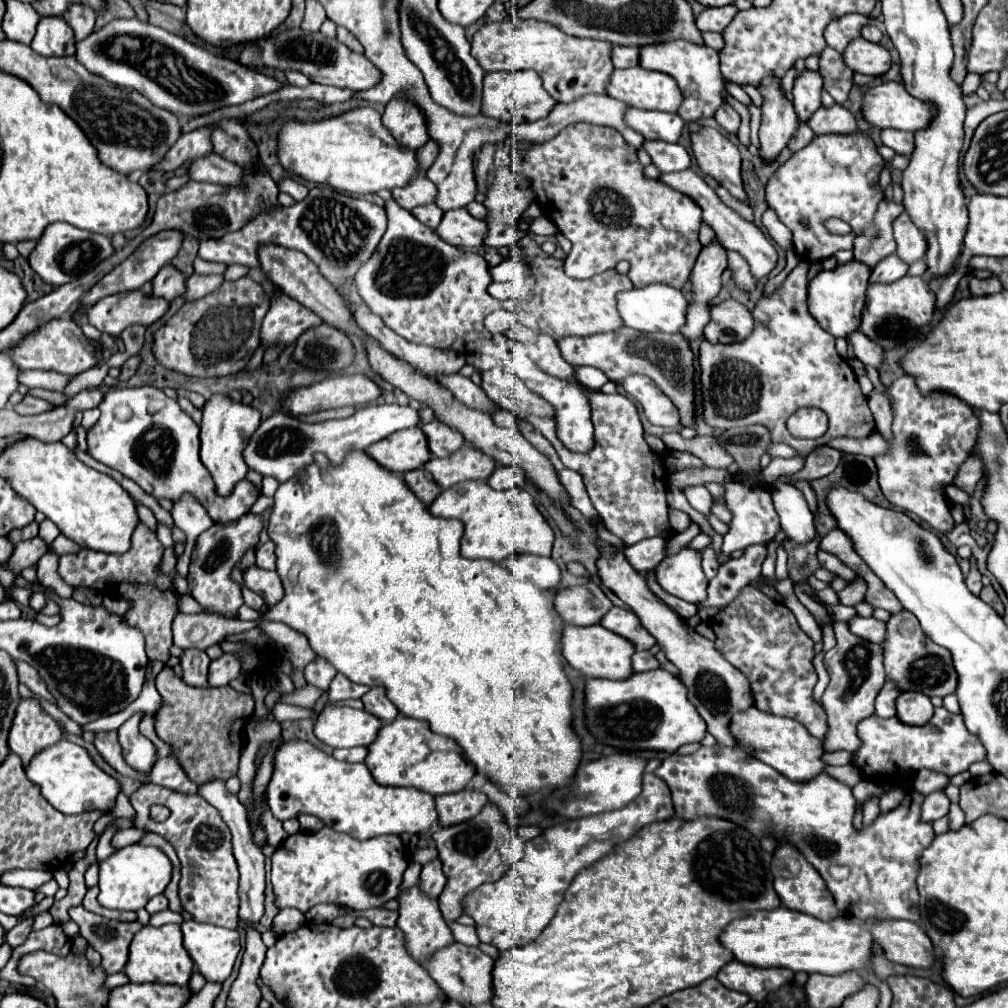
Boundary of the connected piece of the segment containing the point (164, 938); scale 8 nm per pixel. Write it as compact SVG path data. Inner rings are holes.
M164 924L160 928L144 926L130 944L130 956L128 964L124 966L124 974L130 982L142 984L142 982L166 982L174 986L188 986L188 980L192 976L192 960L188 952L182 946L182 932L178 924ZM184 980L184 982L176 982Z

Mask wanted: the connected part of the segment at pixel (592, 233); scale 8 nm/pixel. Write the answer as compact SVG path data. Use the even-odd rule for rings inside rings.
M578 122L564 128L556 138L544 144L534 144L514 160L520 164L522 174L532 182L544 216L554 220L558 230L572 242L572 250L564 260L564 270L570 278L592 278L614 268L620 260L628 260L628 278L634 282L634 288L644 288L654 282L682 288L690 282L692 266L702 248L698 242L702 210L686 194L666 186L660 180L644 178L644 166L638 162L636 150L626 144L618 130L612 130L610 126Z

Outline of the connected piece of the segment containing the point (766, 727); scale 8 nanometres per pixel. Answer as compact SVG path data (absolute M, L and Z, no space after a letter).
M750 708L732 718L732 732L742 746L754 748L754 756L758 756L758 760L776 768L780 774L794 782L808 782L816 778L816 774L822 774L828 766L822 758L826 752L824 740L812 738L812 734L808 734L808 730L804 730L804 726L800 726L800 722L792 718L764 714L756 708Z

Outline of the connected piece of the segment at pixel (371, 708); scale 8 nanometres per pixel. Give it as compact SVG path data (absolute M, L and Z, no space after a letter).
M370 688L362 696L362 702L364 702L364 710L374 714L376 718L380 718L382 724L392 722L398 716L398 708L386 698L384 688Z

